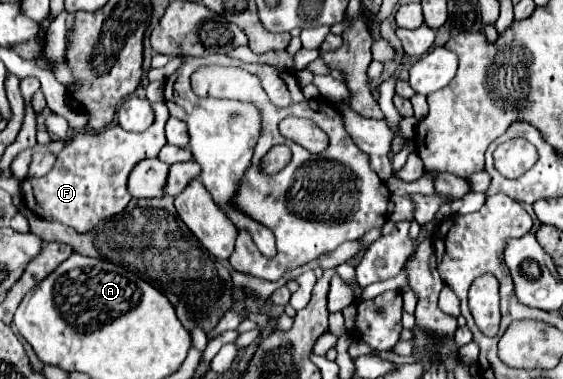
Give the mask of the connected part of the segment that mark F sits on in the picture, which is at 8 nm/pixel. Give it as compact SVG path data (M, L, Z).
M153 103L155 123L145 133L123 131L117 127L107 127L99 133L81 133L69 141L57 155L53 169L39 179L25 179L21 183L25 205L45 221L59 221L73 227L77 233L89 233L99 221L121 213L131 195L127 191L127 177L135 163L143 157L157 157L165 141L165 123L169 111L165 103Z

